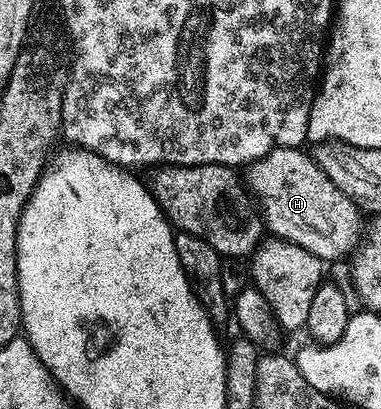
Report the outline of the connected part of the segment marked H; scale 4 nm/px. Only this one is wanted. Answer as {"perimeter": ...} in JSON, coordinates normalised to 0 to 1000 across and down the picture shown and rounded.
{"perimeter":[[[793,362],[714,367],[643,413],[640,440],[685,516],[696,565],[711,579],[766,592],[829,621],[850,641],[887,636],[895,626],[916,628],[953,584],[953,516],[927,499],[913,477],[903,474],[869,435],[861,435],[811,369],[803,374]]]}

